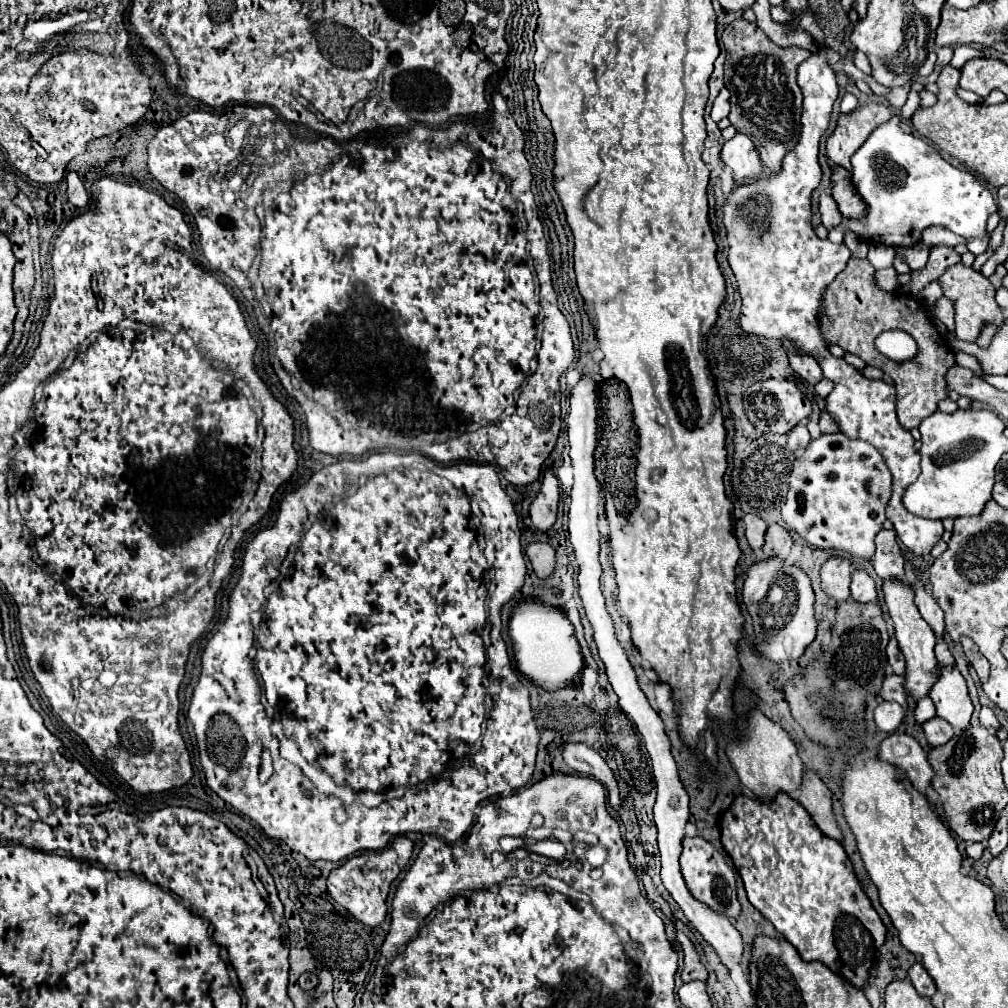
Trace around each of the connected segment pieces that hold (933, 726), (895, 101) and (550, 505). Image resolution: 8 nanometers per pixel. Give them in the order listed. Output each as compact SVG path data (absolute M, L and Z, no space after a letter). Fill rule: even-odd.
M939 717L923 723L923 731L925 731L925 737L927 737L927 741L929 741L931 747L945 745L955 735L953 733L953 727L947 721L939 719Z
M912 81L903 85L903 87L896 87L889 91L887 101L891 103L891 107L901 109L907 101L908 94L911 90Z
M551 471L543 473L543 485L539 495L535 497L535 501L529 507L529 515L531 521L537 529L547 531L555 519L557 519L557 503L559 503L559 481Z

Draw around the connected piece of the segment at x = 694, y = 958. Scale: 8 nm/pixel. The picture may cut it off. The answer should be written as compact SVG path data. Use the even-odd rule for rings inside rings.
M677 931L677 941L681 943L681 949L683 949L683 953L685 953L685 967L683 967L681 979L683 979L685 983L687 983L687 981L695 981L695 979L705 981L705 979L707 979L707 969L705 969L705 965L701 963L701 959L699 959L693 943L689 941L689 937L687 937L685 933Z

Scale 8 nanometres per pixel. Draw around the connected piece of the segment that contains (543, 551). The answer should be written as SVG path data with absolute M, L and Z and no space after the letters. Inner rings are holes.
M529 543L525 547L525 553L535 569L535 575L539 579L547 579L555 569L555 549L547 543Z

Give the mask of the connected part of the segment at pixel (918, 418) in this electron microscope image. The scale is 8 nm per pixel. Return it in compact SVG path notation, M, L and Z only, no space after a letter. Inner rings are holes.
M851 257L847 267L827 285L821 299L819 329L827 345L839 345L845 353L861 357L867 365L887 373L897 389L897 419L903 429L911 431L937 411L937 403L947 397L945 373L955 365L953 351L945 337L933 329L933 315L929 305L907 293L891 293L877 289L873 281L875 267L867 259ZM885 331L905 331L917 343L917 355L907 361L893 361L877 351L875 339Z

